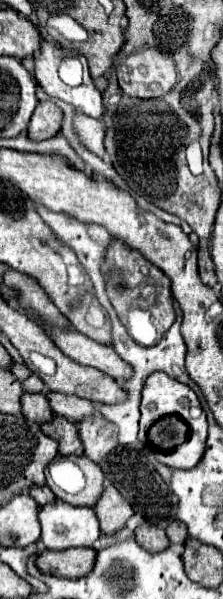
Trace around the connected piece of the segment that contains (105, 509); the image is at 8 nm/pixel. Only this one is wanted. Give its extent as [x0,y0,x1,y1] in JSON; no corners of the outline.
[94,486,132,534]

